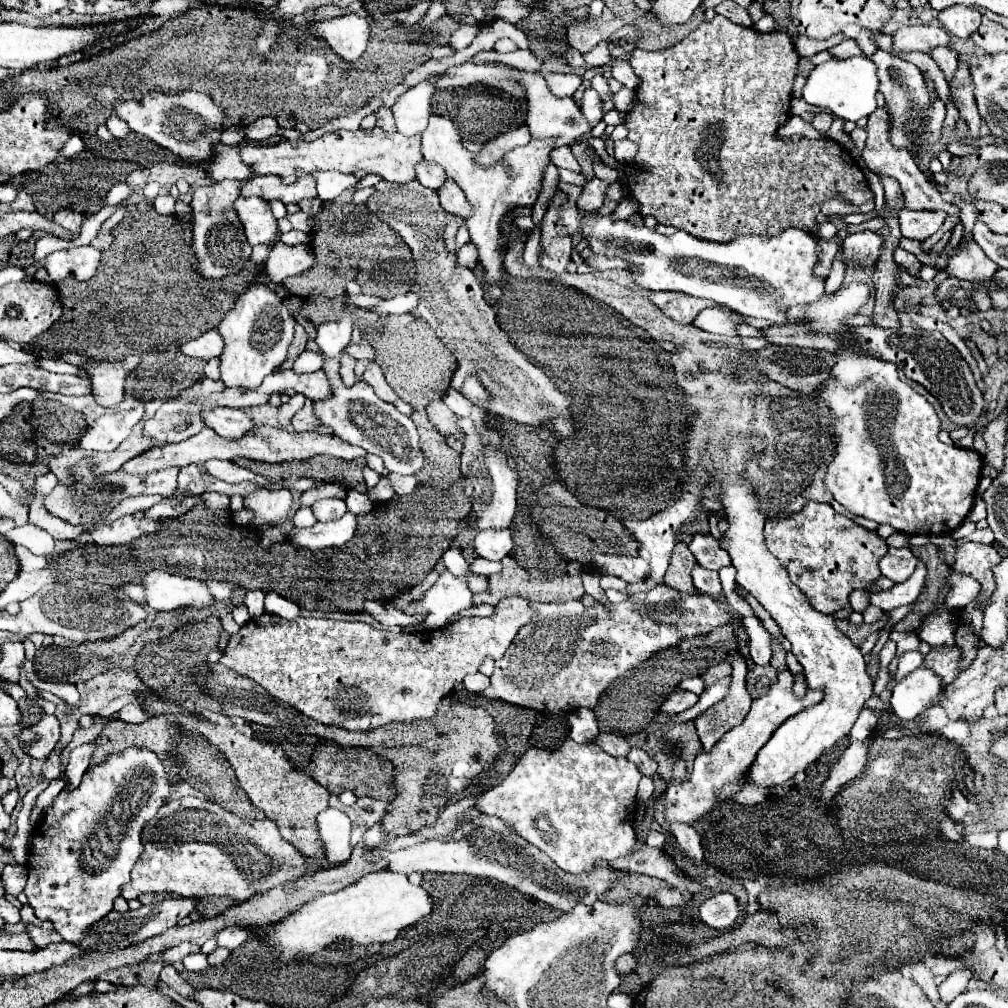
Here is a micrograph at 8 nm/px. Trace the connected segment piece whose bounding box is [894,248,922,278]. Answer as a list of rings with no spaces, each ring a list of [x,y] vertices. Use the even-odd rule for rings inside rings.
[[[896,248],[896,252],[894,252],[894,260],[896,260],[896,264],[902,266],[908,274],[912,274],[912,276],[916,276],[916,278],[920,276],[920,268],[922,268],[922,264],[916,260],[914,254],[910,254],[910,252],[902,250],[902,248]]]

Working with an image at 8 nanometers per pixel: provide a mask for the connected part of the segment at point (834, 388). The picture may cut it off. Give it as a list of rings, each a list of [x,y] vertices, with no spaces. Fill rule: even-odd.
[[[850,350],[850,352],[838,352],[838,362],[836,366],[832,368],[832,374],[830,374],[830,382],[818,392],[818,396],[826,402],[826,406],[830,408],[830,412],[834,414],[832,418],[832,424],[834,424],[834,436],[836,436],[836,454],[834,454],[834,460],[832,464],[828,466],[828,472],[826,472],[826,488],[834,494],[834,500],[838,500],[848,512],[852,514],[858,514],[858,516],[864,516],[868,520],[874,520],[878,524],[890,524],[896,532],[904,532],[908,536],[914,536],[914,534],[926,534],[926,536],[932,536],[932,534],[950,534],[954,528],[958,528],[970,514],[970,508],[974,504],[974,494],[976,494],[976,488],[978,488],[978,480],[980,480],[980,468],[982,468],[982,456],[974,450],[962,450],[954,444],[942,444],[938,440],[938,432],[940,432],[940,420],[934,412],[934,408],[926,402],[924,396],[916,394],[906,382],[900,380],[898,376],[898,368],[890,362],[884,362],[884,360],[878,360],[878,358],[872,358],[872,356],[866,356],[862,352],[856,352],[856,350]]]

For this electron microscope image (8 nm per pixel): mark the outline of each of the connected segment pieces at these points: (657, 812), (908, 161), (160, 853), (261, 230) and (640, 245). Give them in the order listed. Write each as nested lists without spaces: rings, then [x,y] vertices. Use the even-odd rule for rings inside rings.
[[[658,794],[654,800],[656,800],[654,802],[654,820],[662,826],[662,830],[670,832],[678,840],[678,844],[694,860],[694,864],[702,864],[704,852],[702,852],[702,844],[700,844],[700,834],[688,824],[670,824],[662,812],[662,794]]]
[[[876,108],[870,116],[868,116],[868,124],[864,128],[868,132],[868,140],[866,146],[862,150],[862,160],[868,166],[868,170],[880,174],[880,176],[892,176],[900,182],[900,188],[904,192],[904,204],[910,210],[944,210],[948,216],[960,216],[958,208],[954,204],[948,204],[940,190],[920,172],[920,168],[916,166],[912,154],[904,148],[898,148],[894,144],[890,144],[890,116],[886,108]]]
[[[196,796],[178,798],[166,802],[152,820],[142,828],[144,852],[130,872],[130,882],[122,886],[120,896],[126,900],[138,898],[146,892],[172,892],[184,898],[208,898],[208,896],[228,896],[236,902],[246,902],[254,894],[262,894],[276,886],[288,886],[290,882],[310,876],[302,854],[280,836],[278,826],[268,818],[240,818],[210,800],[200,800]]]
[[[238,198],[234,202],[238,220],[244,226],[244,234],[250,246],[268,244],[274,234],[278,234],[278,222],[272,216],[270,204],[262,198]]]
[[[570,200],[560,204],[558,214],[558,224],[566,228],[566,234],[570,238],[580,236],[588,240],[586,246],[590,246],[594,256],[618,256],[630,262],[630,278],[640,288],[684,292],[728,306],[744,316],[764,318],[776,324],[808,324],[818,332],[848,328],[842,320],[846,316],[856,316],[856,310],[870,298],[870,288],[866,284],[850,284],[834,294],[824,294],[824,280],[812,274],[818,262],[818,244],[802,230],[788,228],[774,238],[740,236],[734,242],[716,244],[694,238],[688,232],[662,236],[630,220],[614,220],[614,214],[602,216],[598,212],[584,212]],[[804,318],[808,318],[808,322],[804,322]]]

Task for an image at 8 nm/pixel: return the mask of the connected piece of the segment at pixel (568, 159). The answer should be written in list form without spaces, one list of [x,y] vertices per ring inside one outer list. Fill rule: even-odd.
[[[566,146],[554,150],[554,152],[550,154],[550,158],[552,158],[552,162],[554,162],[558,168],[568,168],[568,170],[572,170],[572,172],[580,172],[578,160],[576,160],[574,154],[570,152],[570,148],[566,148]]]

